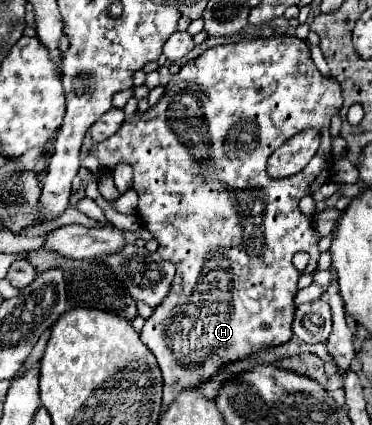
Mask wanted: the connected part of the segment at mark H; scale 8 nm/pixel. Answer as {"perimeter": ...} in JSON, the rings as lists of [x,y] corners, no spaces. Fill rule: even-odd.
{"perimeter":[[[294,36],[254,38],[218,44],[186,62],[172,74],[162,98],[154,106],[144,114],[126,118],[110,138],[92,142],[88,156],[98,158],[104,172],[112,172],[120,162],[128,162],[134,168],[134,190],[140,198],[136,214],[142,226],[158,240],[156,252],[176,264],[176,278],[168,296],[154,308],[154,314],[140,332],[142,342],[152,350],[162,370],[162,406],[168,406],[180,390],[194,388],[202,380],[208,380],[222,364],[292,338],[296,282],[302,274],[316,270],[320,256],[320,236],[312,218],[300,212],[298,202],[302,196],[314,194],[320,174],[330,176],[330,120],[340,108],[340,84],[318,72],[304,40]],[[308,128],[320,132],[320,150],[298,174],[272,180],[266,174],[268,156],[288,138]],[[298,250],[310,254],[304,272],[296,270],[292,264],[292,256]]]}

